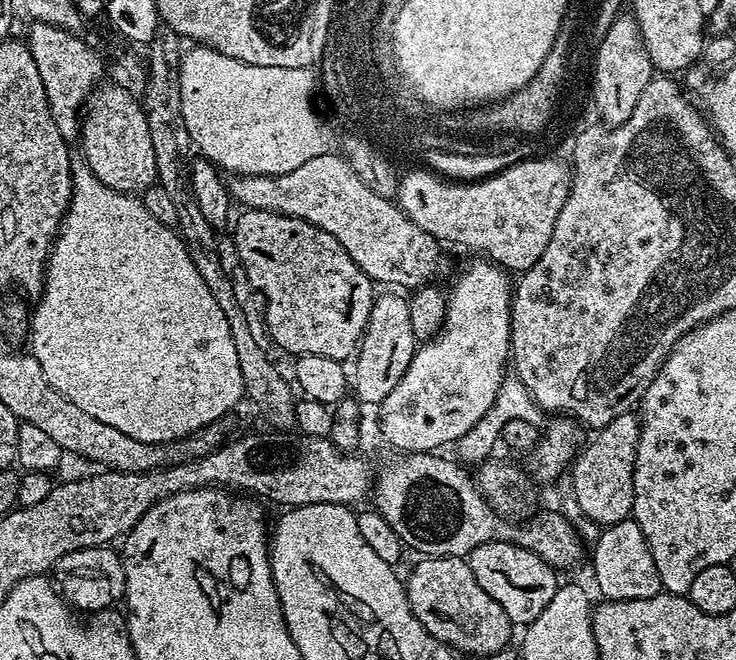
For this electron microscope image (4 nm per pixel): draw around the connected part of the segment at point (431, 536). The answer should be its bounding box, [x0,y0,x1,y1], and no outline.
[374,452,586,570]

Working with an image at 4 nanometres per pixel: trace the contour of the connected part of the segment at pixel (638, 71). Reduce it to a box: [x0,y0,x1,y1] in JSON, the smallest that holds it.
[590,14,654,126]

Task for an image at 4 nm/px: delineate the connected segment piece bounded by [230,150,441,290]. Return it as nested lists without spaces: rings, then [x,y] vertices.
[[[325,150],[318,158],[302,162],[298,170],[290,170],[281,176],[233,175],[230,180],[230,195],[237,205],[244,204],[240,206],[245,209],[267,209],[268,212],[281,212],[284,216],[297,216],[326,230],[326,234],[338,238],[338,242],[350,254],[350,258],[354,258],[356,265],[377,285],[415,290],[429,283],[435,277],[432,275],[440,268],[441,245],[435,238],[426,234],[426,230],[414,226],[414,222],[410,222],[410,218],[400,209],[399,203],[376,193],[368,182],[352,172],[343,155],[335,156],[332,150]]]

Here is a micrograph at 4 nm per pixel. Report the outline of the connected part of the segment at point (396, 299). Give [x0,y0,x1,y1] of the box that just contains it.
[350,290,418,406]

